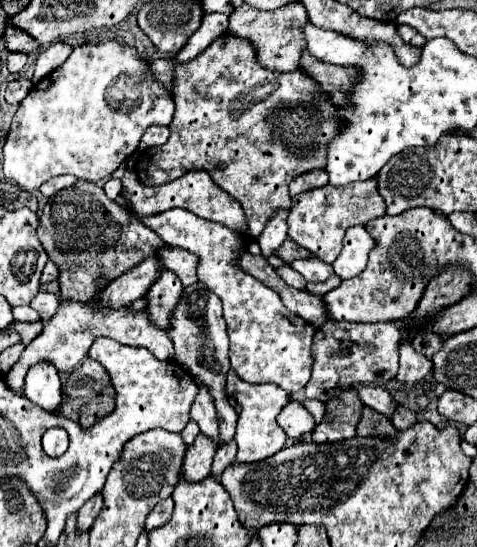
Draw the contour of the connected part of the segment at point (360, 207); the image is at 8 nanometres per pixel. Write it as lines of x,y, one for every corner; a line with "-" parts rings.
376,178
366,180
364,184
348,184
348,188
322,186
304,194
294,196
294,208
288,212
288,236
316,258
324,262
336,260
342,248
344,232
356,222
370,222
378,216
384,216
384,200
376,192

